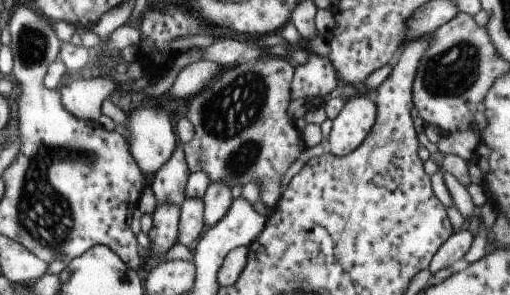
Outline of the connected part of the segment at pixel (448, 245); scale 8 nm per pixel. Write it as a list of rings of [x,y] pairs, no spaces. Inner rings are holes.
[[[468,231],[454,232],[432,256],[428,271],[435,273],[445,266],[451,266],[454,270],[460,267],[459,263],[470,248],[472,241],[473,236]]]

